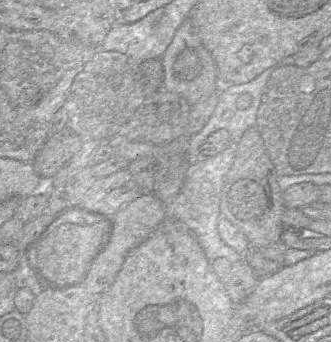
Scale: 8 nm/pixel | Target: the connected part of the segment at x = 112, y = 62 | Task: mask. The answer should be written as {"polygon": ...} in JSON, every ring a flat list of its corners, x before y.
{"polygon":[[100,49,86,63,72,82,62,106,67,114,65,128,78,135,83,142,89,139,107,141,112,136,120,133,146,98,140,77,139,64,118,51,104,51]]}

